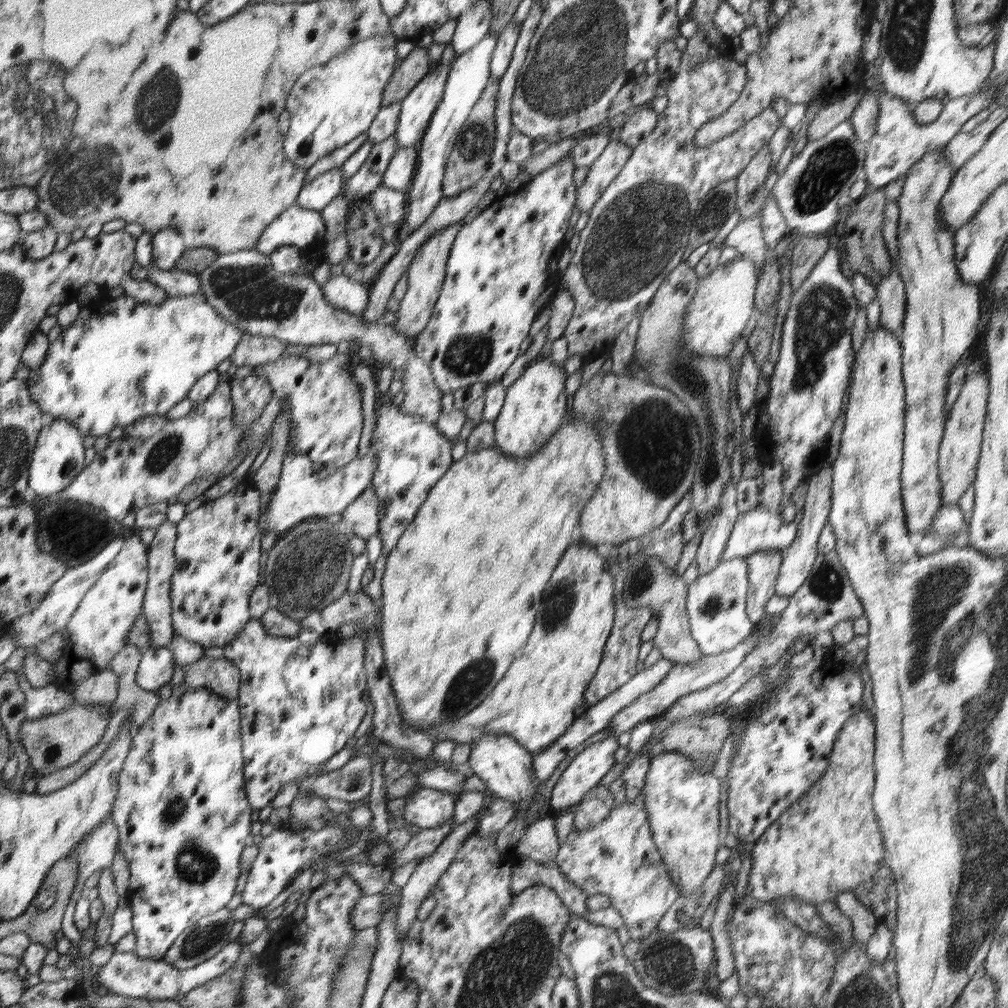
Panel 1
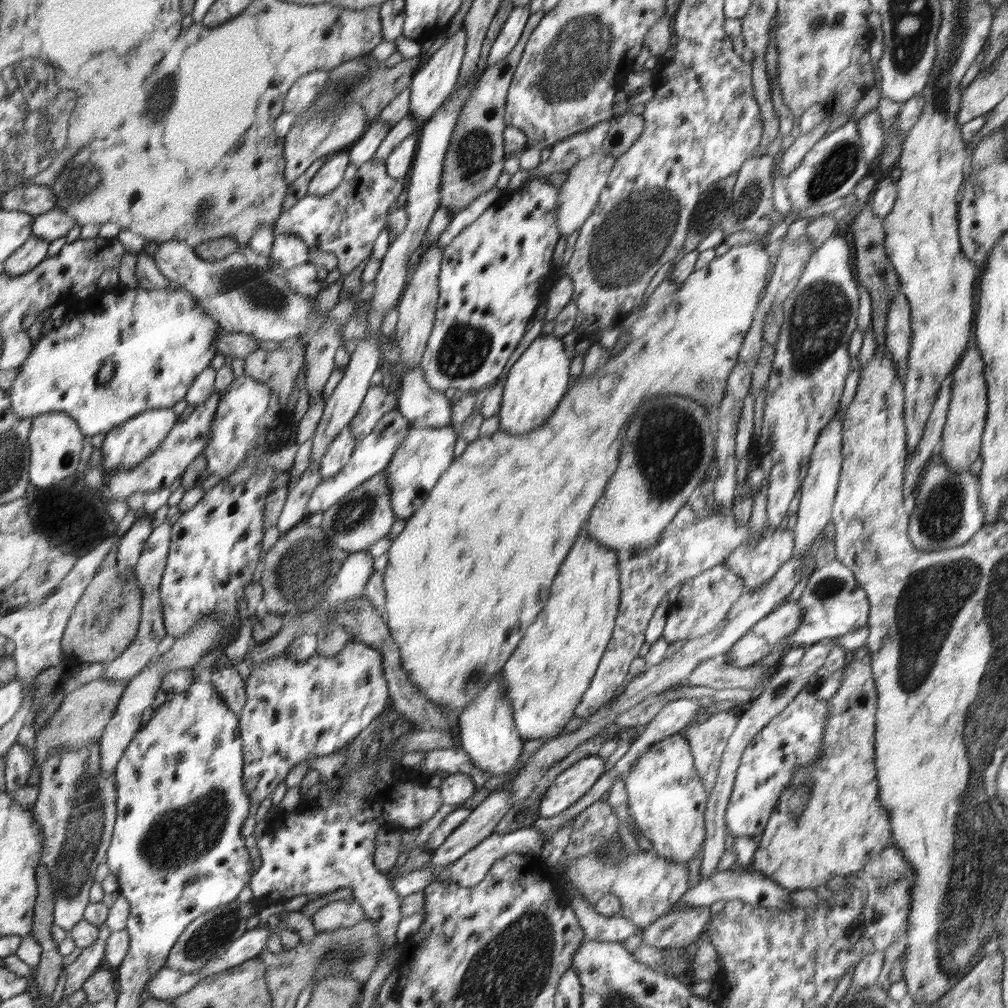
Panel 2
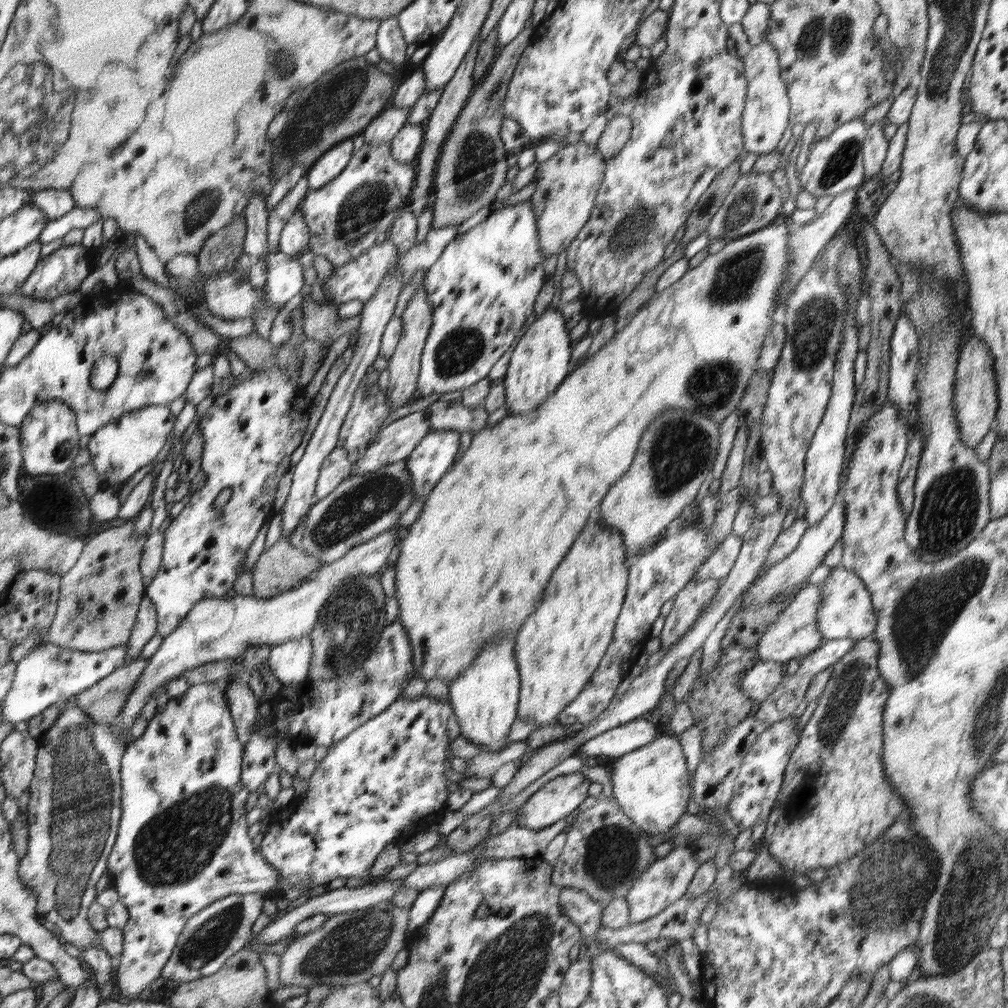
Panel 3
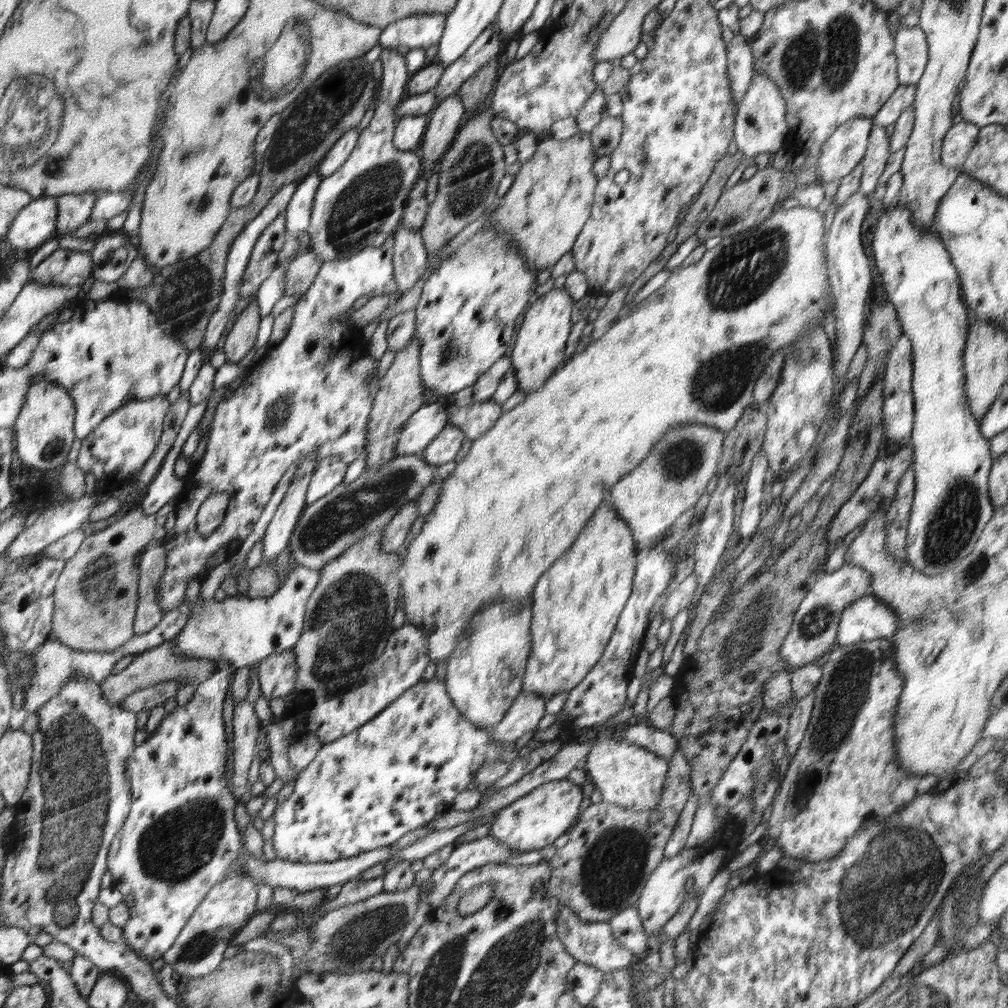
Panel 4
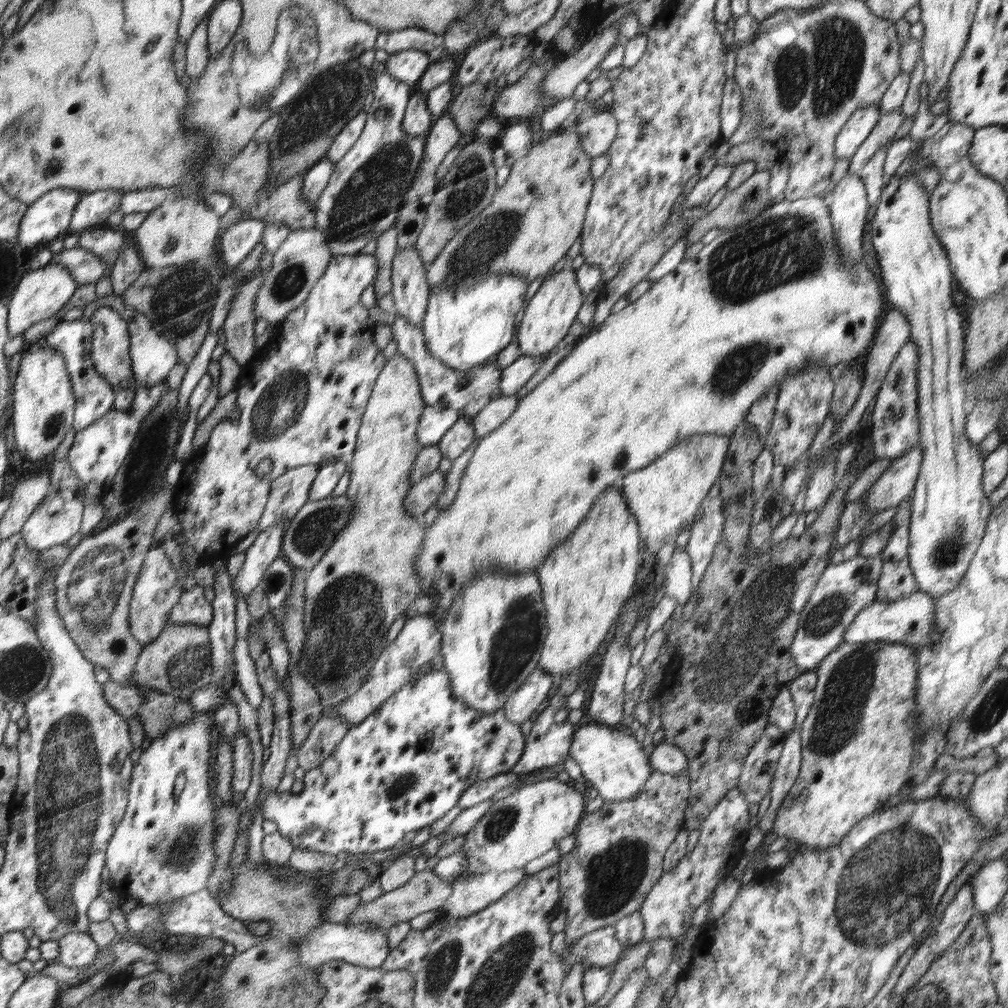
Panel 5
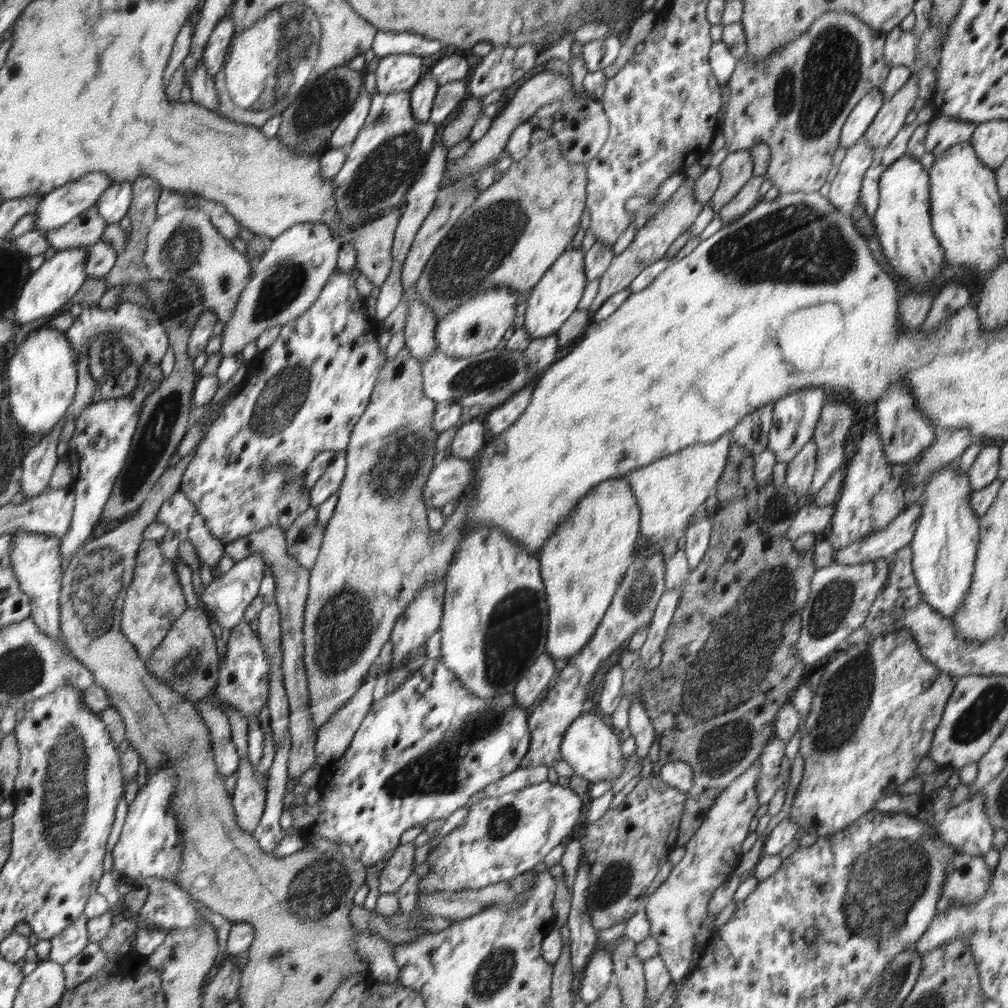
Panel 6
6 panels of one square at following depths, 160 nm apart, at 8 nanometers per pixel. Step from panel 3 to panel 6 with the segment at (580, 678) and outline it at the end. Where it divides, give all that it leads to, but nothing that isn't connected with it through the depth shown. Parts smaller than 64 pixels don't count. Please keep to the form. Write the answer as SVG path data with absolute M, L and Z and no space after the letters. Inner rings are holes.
M626 478L597 484L556 527L538 552L549 625L545 652L553 660L580 652L592 638L635 556L641 512Z

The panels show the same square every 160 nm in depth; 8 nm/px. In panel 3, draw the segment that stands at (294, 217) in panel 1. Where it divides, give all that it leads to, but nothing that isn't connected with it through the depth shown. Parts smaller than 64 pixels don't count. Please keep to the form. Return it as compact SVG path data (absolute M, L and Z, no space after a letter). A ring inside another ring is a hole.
M388 143L363 146L351 156L347 167L331 183L311 190L301 203L300 210L304 224L309 230L309 244L306 250L314 255L325 256L335 267L346 266L362 256L356 248L368 242L366 236L376 230L378 234L389 230L400 211L411 204L410 196L415 185L414 162L399 163L391 153ZM354 238L354 252L352 252Z

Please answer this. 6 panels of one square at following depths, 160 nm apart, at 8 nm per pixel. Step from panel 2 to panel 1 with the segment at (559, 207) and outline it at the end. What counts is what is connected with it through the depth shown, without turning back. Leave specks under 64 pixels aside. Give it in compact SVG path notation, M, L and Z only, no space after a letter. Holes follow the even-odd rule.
M610 139L600 156L589 166L582 186L577 188L575 207L580 212L590 212L602 191L616 178L620 169L631 157L633 148Z

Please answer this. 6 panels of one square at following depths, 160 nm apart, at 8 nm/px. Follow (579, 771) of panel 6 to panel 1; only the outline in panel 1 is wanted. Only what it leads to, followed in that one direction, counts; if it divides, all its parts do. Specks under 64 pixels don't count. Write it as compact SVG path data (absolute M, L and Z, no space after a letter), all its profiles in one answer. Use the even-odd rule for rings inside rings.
M664 751L655 754L651 759L650 769L644 780L643 803L646 809L647 821L650 823L654 845L661 854L667 871L672 879L679 886L680 897L693 893L712 872L715 867L715 858L718 848L723 844L719 838L719 811L720 784L722 777L719 775L706 775L698 772L686 755L676 751Z

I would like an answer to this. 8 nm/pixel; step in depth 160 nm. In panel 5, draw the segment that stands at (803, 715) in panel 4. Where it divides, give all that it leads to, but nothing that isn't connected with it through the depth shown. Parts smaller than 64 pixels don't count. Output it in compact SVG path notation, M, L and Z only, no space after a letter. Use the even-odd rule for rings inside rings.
M792 728L786 734L784 747L778 760L777 770L771 783L770 805L762 820L758 823L758 827L764 833L771 831L773 822L777 817L778 809L798 777L801 766L802 746L800 731L800 729L795 730Z

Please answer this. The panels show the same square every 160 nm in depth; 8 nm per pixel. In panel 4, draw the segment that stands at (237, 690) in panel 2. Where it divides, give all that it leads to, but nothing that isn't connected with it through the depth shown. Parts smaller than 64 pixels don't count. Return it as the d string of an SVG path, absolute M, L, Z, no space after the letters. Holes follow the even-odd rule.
M238 702L238 706L234 706L234 718L232 720L232 746L234 747L232 760L233 786L244 786L248 784L248 768L250 762L254 760L254 746L256 746L256 738L258 738L258 728L261 722L258 722L254 708L250 706L250 702Z

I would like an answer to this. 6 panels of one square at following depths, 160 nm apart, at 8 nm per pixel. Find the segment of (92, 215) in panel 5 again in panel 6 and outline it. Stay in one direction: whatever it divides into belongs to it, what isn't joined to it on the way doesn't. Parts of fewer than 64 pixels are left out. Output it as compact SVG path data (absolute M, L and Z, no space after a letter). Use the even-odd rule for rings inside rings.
M113 182L94 204L98 216L104 218L107 224L119 223L127 216L127 209L133 199L133 184L129 182Z

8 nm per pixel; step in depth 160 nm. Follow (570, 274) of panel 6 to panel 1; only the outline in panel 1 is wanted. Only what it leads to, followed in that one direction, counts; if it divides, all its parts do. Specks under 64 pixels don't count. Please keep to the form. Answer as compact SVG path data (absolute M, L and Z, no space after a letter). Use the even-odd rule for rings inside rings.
M539 356L507 388L506 398L495 424L495 446L509 457L525 457L551 439L570 413L570 397L564 390L567 375L563 366Z

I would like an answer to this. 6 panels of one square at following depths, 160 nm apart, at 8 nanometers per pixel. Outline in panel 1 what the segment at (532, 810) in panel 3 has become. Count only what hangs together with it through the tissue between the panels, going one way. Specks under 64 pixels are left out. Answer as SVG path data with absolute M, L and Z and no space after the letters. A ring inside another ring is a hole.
M613 735L608 738L604 738L602 742L591 745L590 747L581 747L576 753L572 754L570 762L567 764L566 770L564 770L562 776L555 784L550 801L550 806L554 810L561 810L578 804L587 792L590 792L592 788L598 786L600 780L608 774L608 772L616 764L616 758L614 753L620 747L618 738Z

